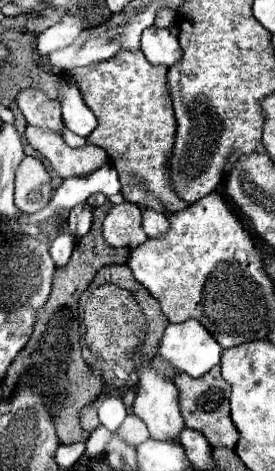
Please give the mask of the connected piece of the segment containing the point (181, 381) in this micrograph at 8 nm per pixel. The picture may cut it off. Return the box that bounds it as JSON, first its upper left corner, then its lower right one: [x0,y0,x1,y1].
[174,366,240,448]

